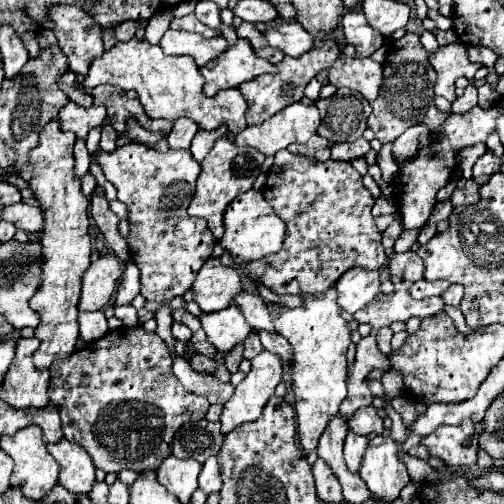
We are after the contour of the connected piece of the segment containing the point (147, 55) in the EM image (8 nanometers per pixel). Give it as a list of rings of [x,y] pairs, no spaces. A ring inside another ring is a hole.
[[[133,37],[127,43],[117,43],[115,47],[103,51],[101,57],[93,59],[89,73],[83,79],[83,89],[91,91],[101,83],[133,89],[151,119],[175,121],[179,117],[189,117],[203,129],[217,129],[225,124],[232,135],[237,135],[248,126],[245,117],[248,103],[238,88],[226,89],[215,97],[207,97],[203,93],[203,75],[197,71],[193,57],[169,57],[159,45],[151,45],[145,39]]]

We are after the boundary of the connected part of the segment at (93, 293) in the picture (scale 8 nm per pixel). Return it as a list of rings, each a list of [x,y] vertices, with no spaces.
[[[115,255],[101,257],[89,265],[83,273],[83,289],[81,289],[81,311],[99,311],[113,297],[123,277],[123,263]]]

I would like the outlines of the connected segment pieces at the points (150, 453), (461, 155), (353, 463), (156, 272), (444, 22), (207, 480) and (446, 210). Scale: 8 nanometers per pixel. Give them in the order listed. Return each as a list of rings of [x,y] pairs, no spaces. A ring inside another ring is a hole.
[[[141,325],[119,327],[109,331],[99,341],[73,351],[69,357],[59,359],[59,381],[57,381],[57,359],[51,365],[49,399],[59,407],[65,439],[81,445],[93,459],[97,469],[105,473],[133,469],[133,471],[155,471],[163,459],[173,451],[173,437],[177,429],[191,421],[203,419],[209,401],[189,393],[171,371],[171,353],[165,341],[157,333],[147,333]]]
[[[477,143],[463,148],[457,155],[460,169],[462,170],[462,177],[464,179],[472,178],[472,168],[477,159],[487,151],[485,143]]]
[[[347,433],[345,437],[345,465],[351,473],[359,473],[359,465],[363,461],[363,453],[369,445],[369,437]]]
[[[139,143],[117,147],[113,153],[101,153],[97,163],[101,165],[105,179],[117,187],[117,199],[129,207],[129,227],[131,227],[129,251],[131,251],[133,263],[141,271],[141,295],[147,301],[167,305],[173,297],[183,295],[193,285],[203,261],[211,257],[211,251],[217,243],[217,239],[211,235],[203,219],[191,219],[187,215],[187,205],[193,199],[201,165],[193,159],[191,151],[169,149],[161,153],[153,147],[145,147]]]
[[[428,9],[427,16],[436,23],[437,28],[440,30],[448,30],[452,28],[453,19],[451,19],[450,17],[444,17],[440,15],[437,11],[432,9]]]
[[[209,457],[203,463],[203,469],[199,473],[199,489],[203,489],[207,495],[221,489],[221,469],[217,457]]]
[[[445,200],[442,202],[437,202],[434,207],[431,216],[429,217],[427,224],[437,224],[442,220],[447,220],[453,211],[453,206],[450,200]]]

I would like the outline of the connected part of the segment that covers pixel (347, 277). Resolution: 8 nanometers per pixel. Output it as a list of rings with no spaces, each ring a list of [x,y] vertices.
[[[353,267],[337,279],[335,287],[339,293],[339,297],[337,297],[339,307],[347,313],[357,313],[367,303],[371,303],[373,299],[377,299],[381,295],[379,271]]]

